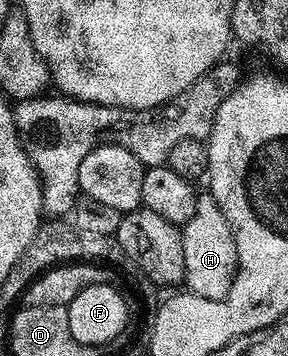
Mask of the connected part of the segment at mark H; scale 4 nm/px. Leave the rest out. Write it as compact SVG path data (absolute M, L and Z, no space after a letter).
M200 194L196 198L194 218L182 226L182 254L186 258L184 279L186 288L201 301L224 300L230 294L230 286L236 277L238 268L238 254L236 253L236 239L214 198L210 194Z

